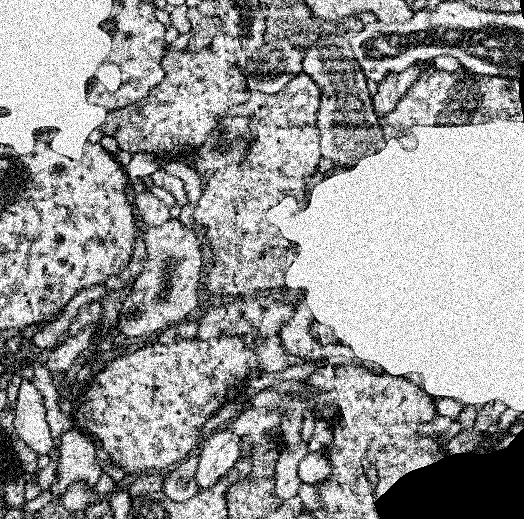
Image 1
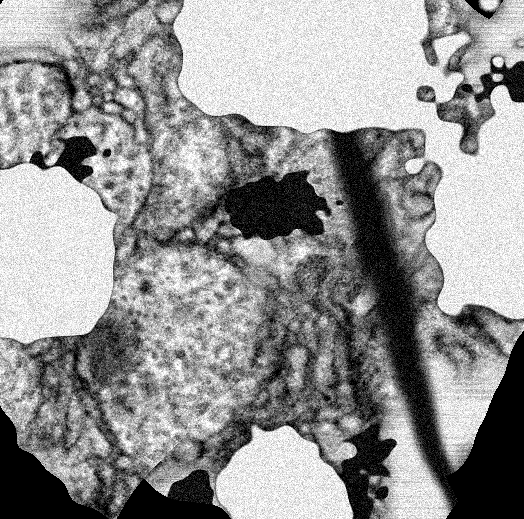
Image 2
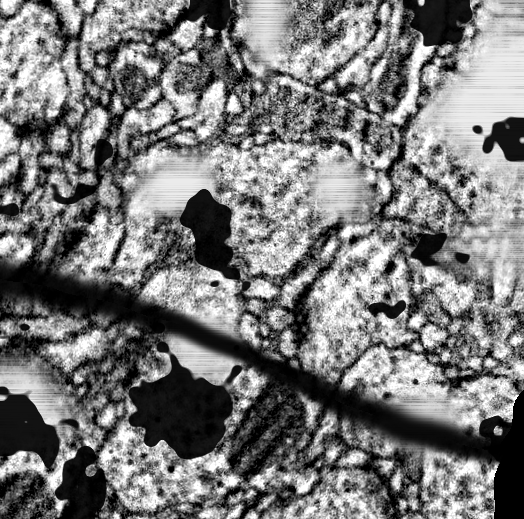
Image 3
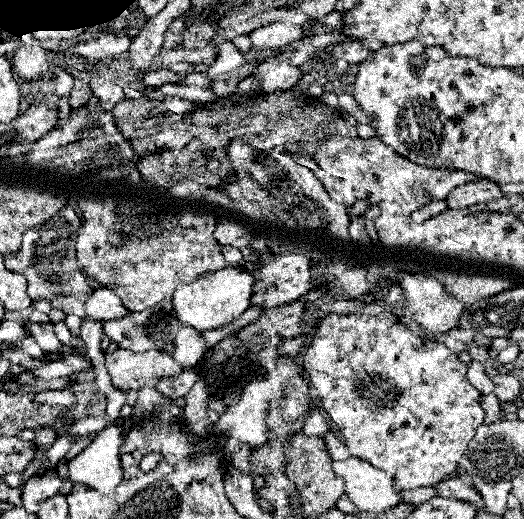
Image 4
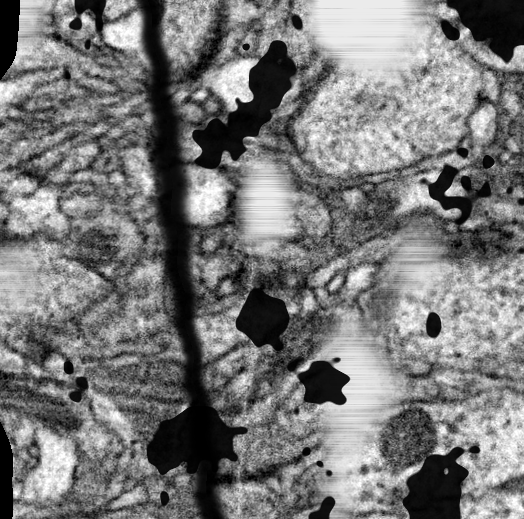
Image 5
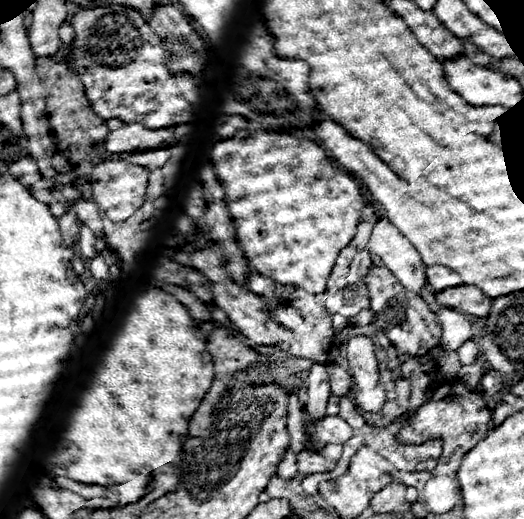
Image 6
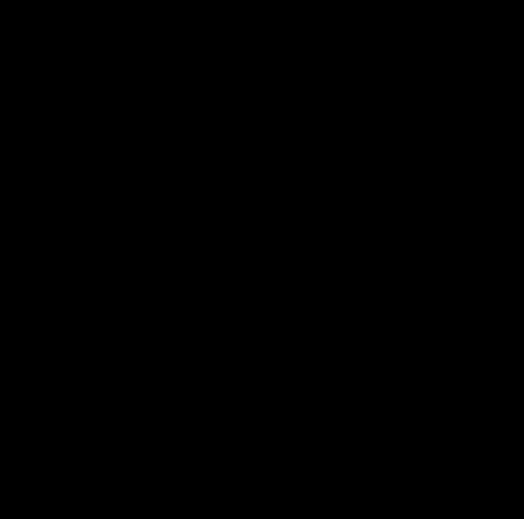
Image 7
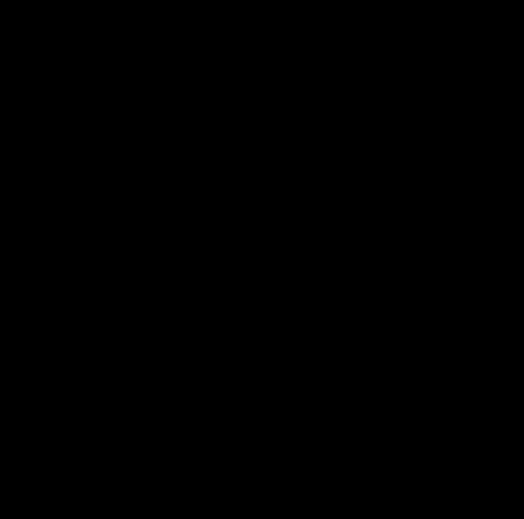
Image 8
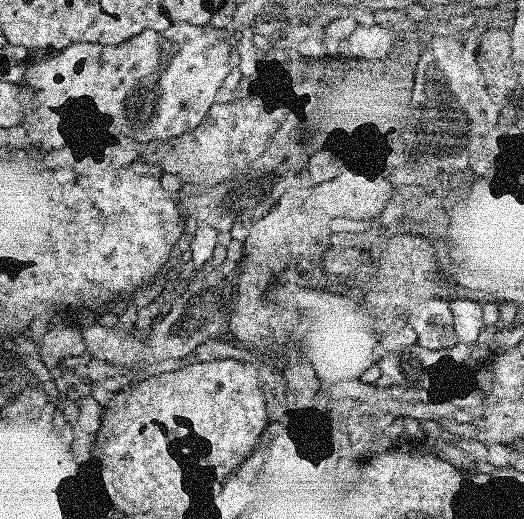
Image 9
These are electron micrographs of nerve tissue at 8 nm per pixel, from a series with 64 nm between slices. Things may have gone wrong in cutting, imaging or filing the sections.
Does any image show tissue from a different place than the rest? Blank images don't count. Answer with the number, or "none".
6

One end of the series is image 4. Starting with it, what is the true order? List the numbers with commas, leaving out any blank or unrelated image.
4, 5, 9, 2, 1, 3

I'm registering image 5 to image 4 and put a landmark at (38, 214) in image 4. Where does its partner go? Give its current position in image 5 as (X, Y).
(72, 270)

